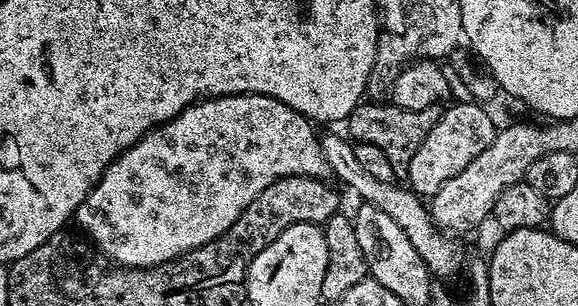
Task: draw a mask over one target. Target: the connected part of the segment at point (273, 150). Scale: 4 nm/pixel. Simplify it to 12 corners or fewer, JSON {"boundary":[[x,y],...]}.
{"boundary":[[208,97],[103,172],[73,221],[108,262],[215,241],[282,177],[316,126]]}

